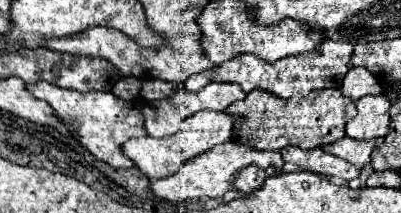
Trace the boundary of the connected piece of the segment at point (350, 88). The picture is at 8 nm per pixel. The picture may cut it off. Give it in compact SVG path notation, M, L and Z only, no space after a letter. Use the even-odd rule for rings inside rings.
M349 69L345 79L343 79L343 85L341 85L341 93L345 97L349 97L351 101L357 101L365 95L377 95L377 93L383 93L383 87L381 87L381 81L367 73L365 69Z

